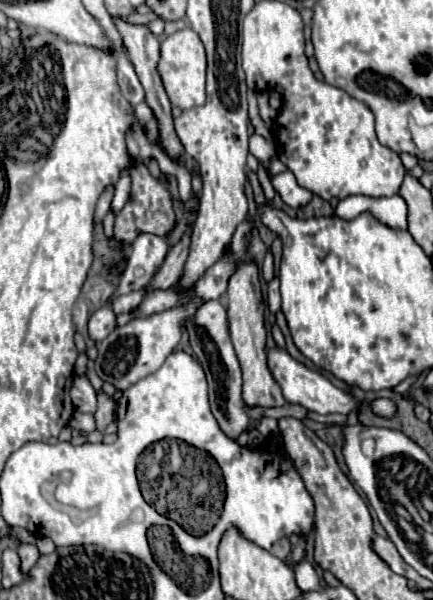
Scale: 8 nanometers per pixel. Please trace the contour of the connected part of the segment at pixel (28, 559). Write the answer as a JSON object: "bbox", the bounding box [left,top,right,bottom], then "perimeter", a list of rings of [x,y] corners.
{"bbox":[18,542,40,574],"perimeter":[[[20,542],[20,546],[18,546],[18,554],[20,554],[20,560],[22,560],[20,570],[22,570],[24,574],[28,574],[30,568],[32,568],[32,566],[36,564],[36,560],[40,558],[40,552],[38,552],[38,548],[36,548],[34,544]]]}

